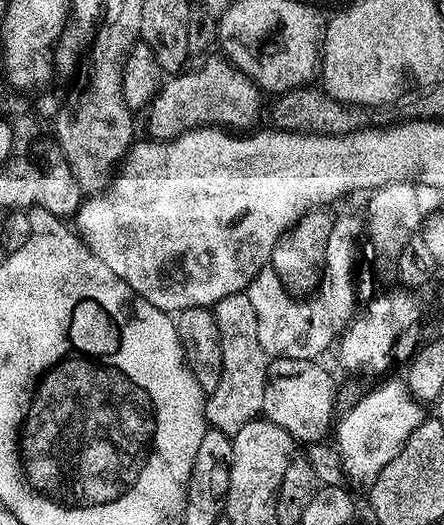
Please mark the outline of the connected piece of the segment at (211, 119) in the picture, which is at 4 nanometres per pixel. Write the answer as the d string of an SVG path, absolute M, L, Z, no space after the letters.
M208 55L197 69L185 68L169 76L146 107L147 136L153 141L172 141L191 129L227 127L242 131L260 111L261 90L244 74L229 65L223 56Z

